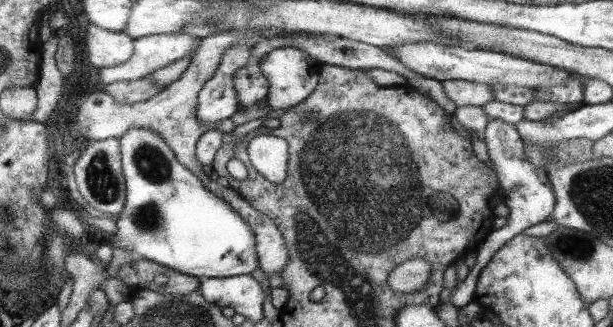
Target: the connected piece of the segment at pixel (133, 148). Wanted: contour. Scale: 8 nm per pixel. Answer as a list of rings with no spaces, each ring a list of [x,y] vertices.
[[[144,128],[126,130],[117,139],[121,146],[121,170],[125,178],[125,206],[117,214],[113,246],[129,250],[137,258],[145,258],[180,274],[196,278],[228,278],[250,275],[258,268],[257,252],[254,252],[254,233],[245,221],[224,200],[206,190],[201,179],[178,163],[165,140]]]

